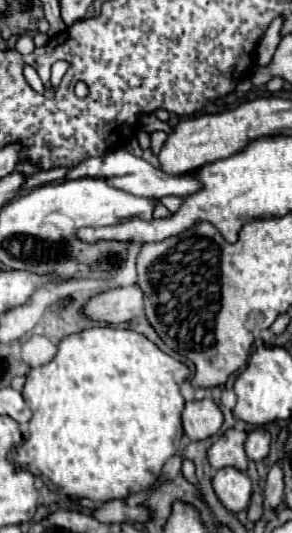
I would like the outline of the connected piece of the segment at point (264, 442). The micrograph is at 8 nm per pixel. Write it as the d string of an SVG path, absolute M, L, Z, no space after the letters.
M260 429L250 431L248 439L246 439L248 459L252 459L252 461L266 459L270 453L270 441L272 441L272 435L268 431L260 431Z

